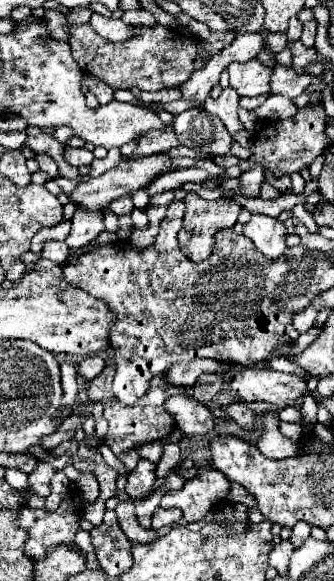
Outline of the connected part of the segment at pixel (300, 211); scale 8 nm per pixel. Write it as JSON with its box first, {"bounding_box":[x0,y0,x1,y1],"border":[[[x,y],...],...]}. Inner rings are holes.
{"bounding_box":[294,204,318,232],"border":[[[298,204],[298,206],[294,206],[294,216],[298,218],[298,220],[302,220],[304,224],[306,224],[306,228],[310,230],[310,232],[318,232],[318,226],[316,226],[316,222],[314,222],[314,218],[312,218],[312,214],[302,206],[302,204]]]}

